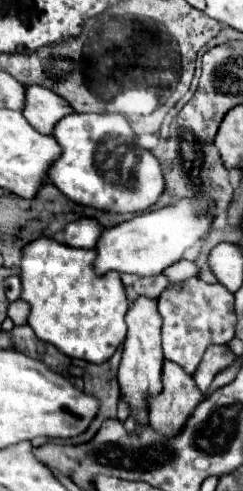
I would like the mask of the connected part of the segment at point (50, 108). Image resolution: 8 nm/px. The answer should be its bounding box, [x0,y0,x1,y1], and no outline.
[22,84,74,134]

